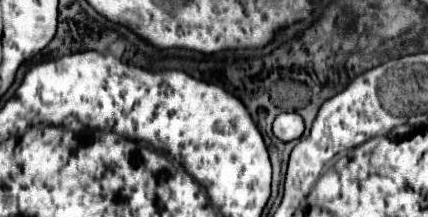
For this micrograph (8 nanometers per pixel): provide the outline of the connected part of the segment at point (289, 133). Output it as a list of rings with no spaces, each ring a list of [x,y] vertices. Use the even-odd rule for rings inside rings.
[[[285,112],[279,114],[273,122],[273,134],[281,140],[281,142],[291,142],[301,138],[303,134],[303,118],[299,118],[299,114],[295,112]]]

